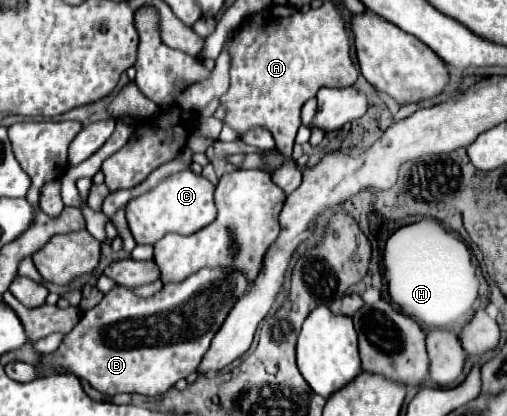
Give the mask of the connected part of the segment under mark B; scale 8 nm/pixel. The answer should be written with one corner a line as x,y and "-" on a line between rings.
202,268
180,284
164,284
162,290
148,298
138,296
130,288
114,286
108,294
104,294
100,304
82,314
72,332
64,336
60,348
54,354
46,354
42,362
50,368
52,374
68,370
78,378
88,380
98,392
108,396
122,392
144,394
152,398
160,396
170,390
178,378
186,378
188,374
196,372
202,356
210,348
214,334
220,330
232,306
246,290
248,278
242,272
232,272
232,268

